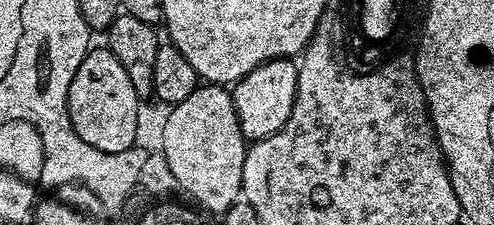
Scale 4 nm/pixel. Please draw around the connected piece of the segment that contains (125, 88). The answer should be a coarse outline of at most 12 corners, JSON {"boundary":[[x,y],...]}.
{"boundary":[[107,46],[68,90],[74,133],[102,153],[137,146],[142,100]]}

